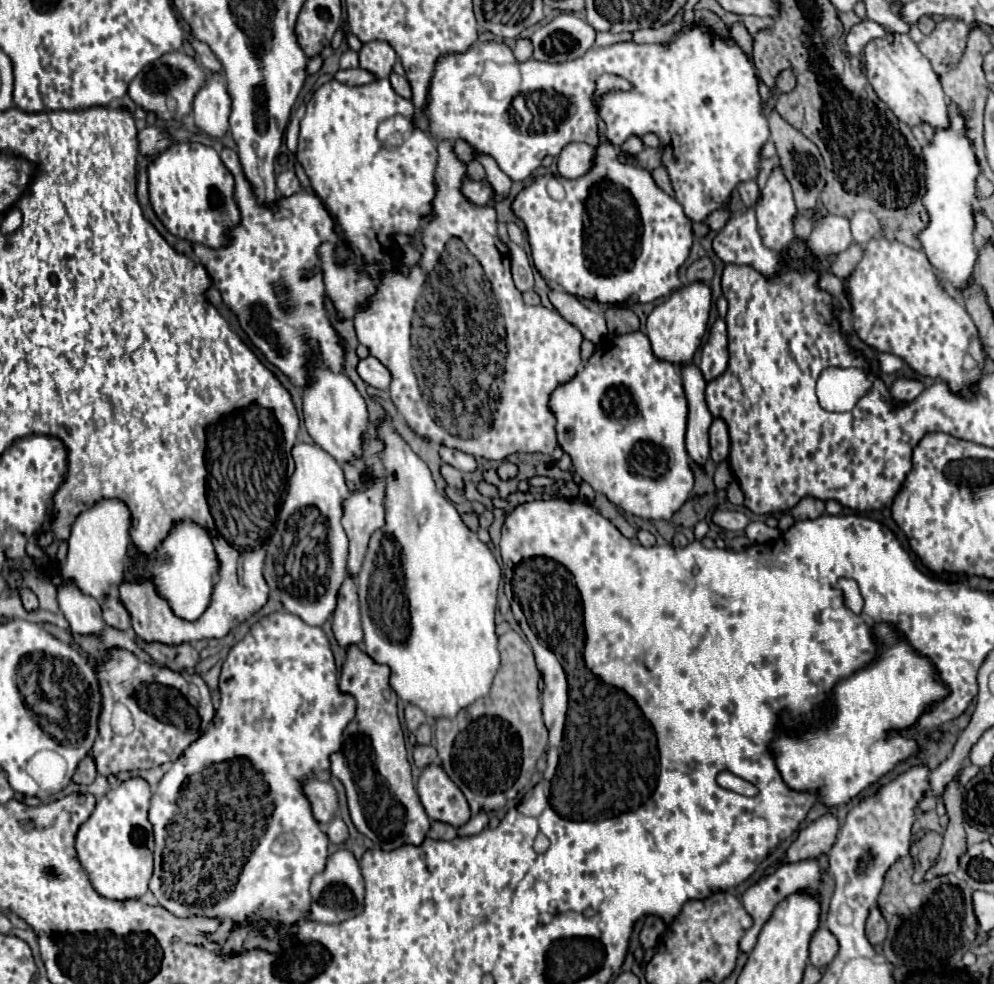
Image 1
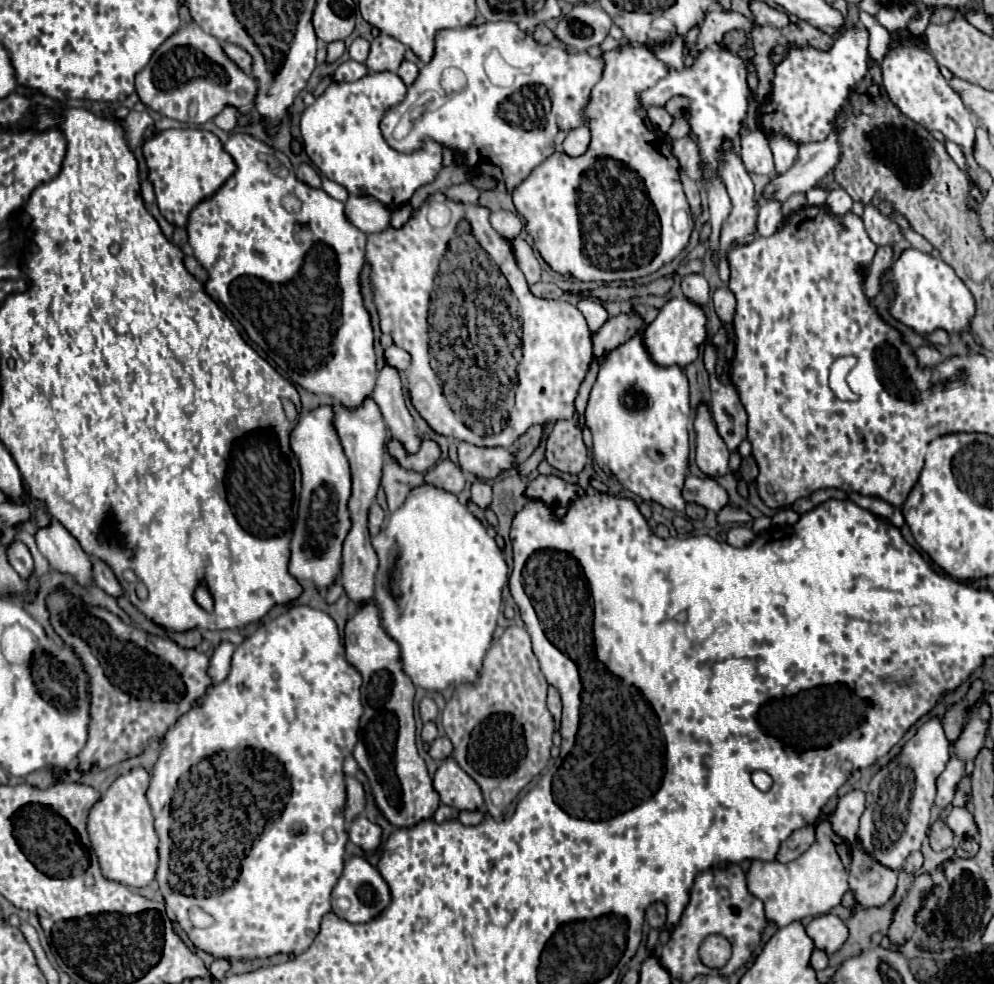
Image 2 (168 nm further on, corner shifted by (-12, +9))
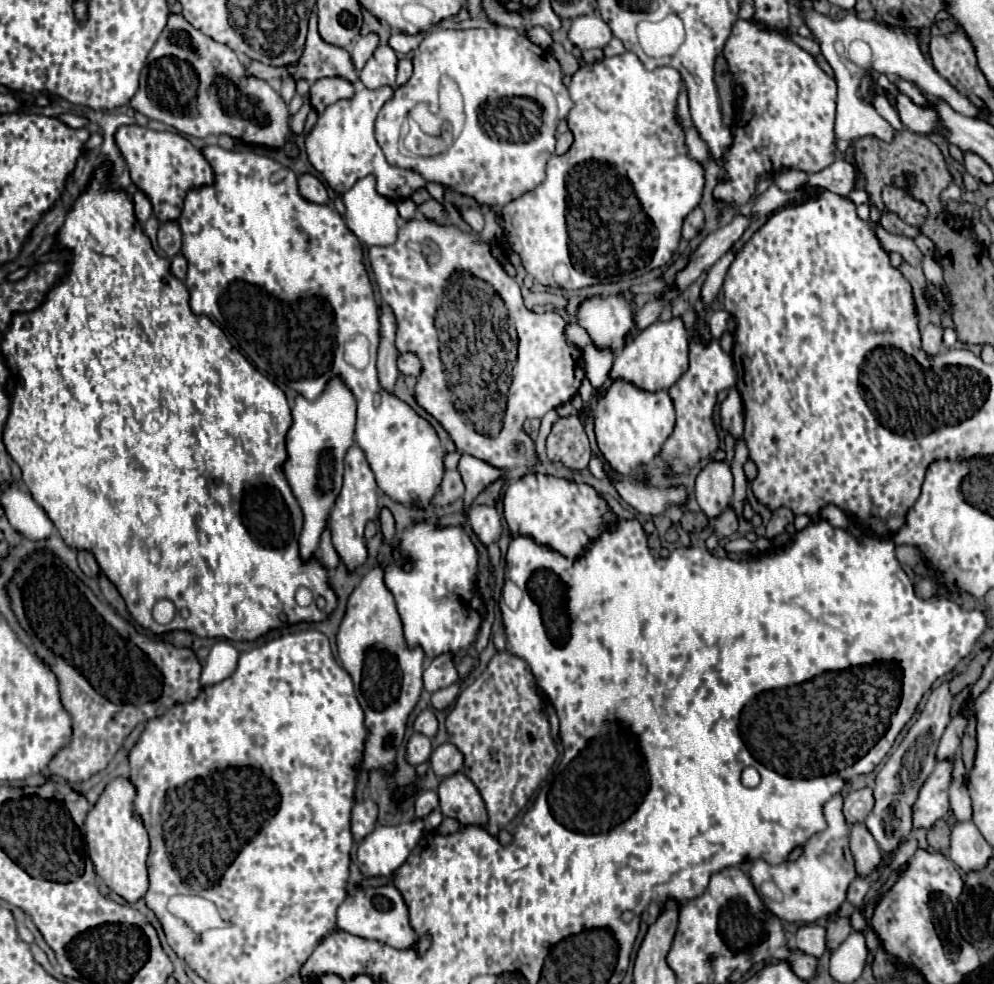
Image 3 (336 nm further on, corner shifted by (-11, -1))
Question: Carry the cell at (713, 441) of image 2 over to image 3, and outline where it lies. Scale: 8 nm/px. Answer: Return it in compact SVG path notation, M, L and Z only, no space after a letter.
M711 460L697 476L695 498L707 516L719 516L731 502L733 474L727 462Z

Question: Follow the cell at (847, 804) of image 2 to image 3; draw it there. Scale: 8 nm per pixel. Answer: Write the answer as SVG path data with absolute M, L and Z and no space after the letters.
M871 788L849 792L845 796L845 804L843 804L843 814L845 814L847 824L863 822L865 812L869 814L871 808L873 808L873 792L871 792Z

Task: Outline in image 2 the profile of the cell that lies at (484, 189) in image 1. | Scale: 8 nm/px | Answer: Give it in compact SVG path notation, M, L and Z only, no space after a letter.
M470 182L450 186L444 190L444 196L452 202L462 202L462 204L476 204L478 202L478 188L474 188Z

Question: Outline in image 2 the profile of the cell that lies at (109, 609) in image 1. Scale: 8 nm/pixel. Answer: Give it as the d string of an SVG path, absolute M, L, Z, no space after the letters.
M94 558L94 562L92 562L92 578L94 578L94 584L100 586L110 596L116 596L118 598L122 594L122 586L118 584L114 572L110 570L110 566L106 562Z

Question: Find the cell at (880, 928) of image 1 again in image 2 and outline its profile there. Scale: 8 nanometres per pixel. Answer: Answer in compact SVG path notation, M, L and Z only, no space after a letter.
M856 840L848 882L858 906L882 906L896 890L896 872L874 860Z

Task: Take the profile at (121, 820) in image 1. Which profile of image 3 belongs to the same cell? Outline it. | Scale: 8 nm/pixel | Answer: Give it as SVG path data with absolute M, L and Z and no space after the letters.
M115 778L107 784L97 804L85 818L85 840L89 848L89 858L95 864L95 872L105 880L105 884L123 896L127 902L137 902L145 896L149 888L147 878L147 854L149 836L143 822L133 812L135 786L129 778Z

